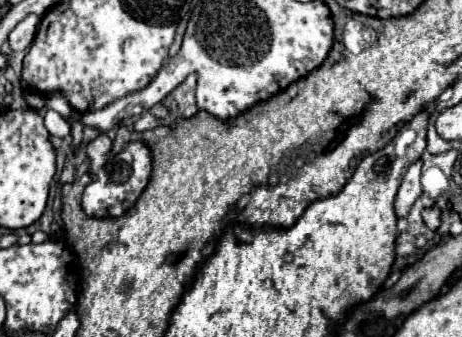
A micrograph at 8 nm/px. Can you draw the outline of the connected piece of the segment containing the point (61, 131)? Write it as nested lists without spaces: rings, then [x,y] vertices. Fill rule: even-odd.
[[[47,108],[43,118],[45,118],[45,128],[49,130],[51,136],[61,136],[61,138],[65,138],[65,136],[71,134],[71,122],[69,122],[69,118],[63,118],[59,112]]]

